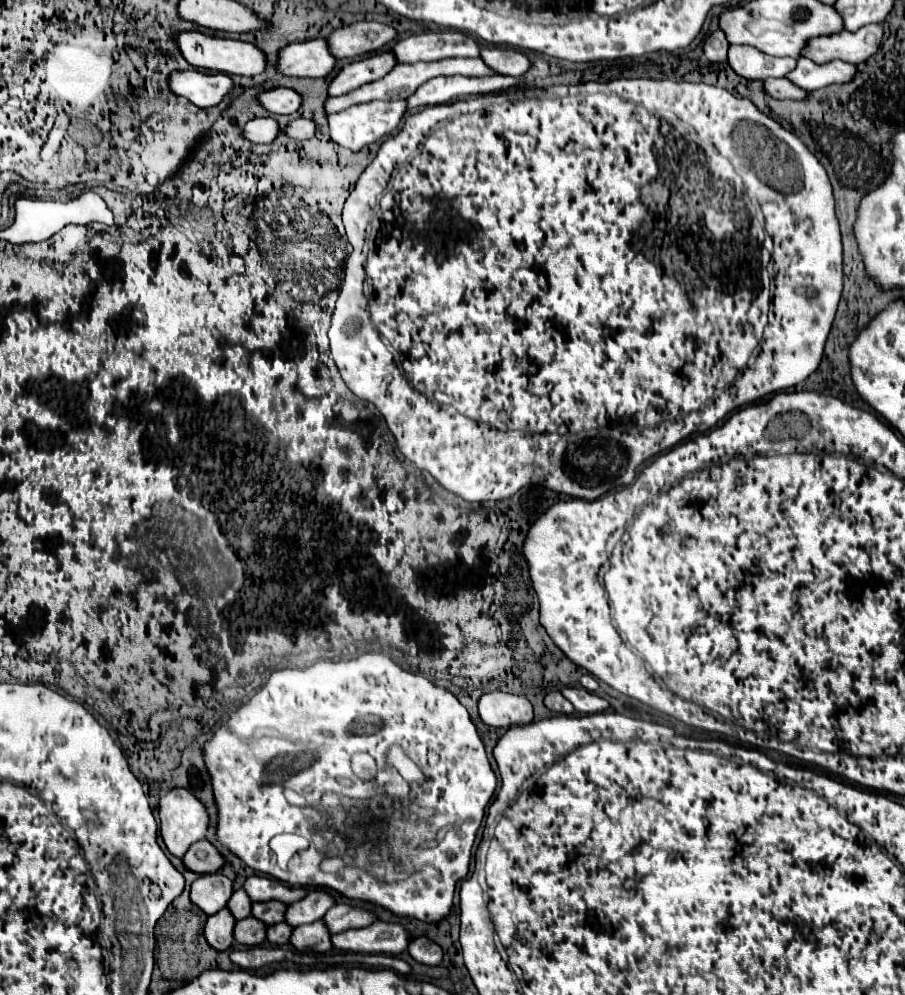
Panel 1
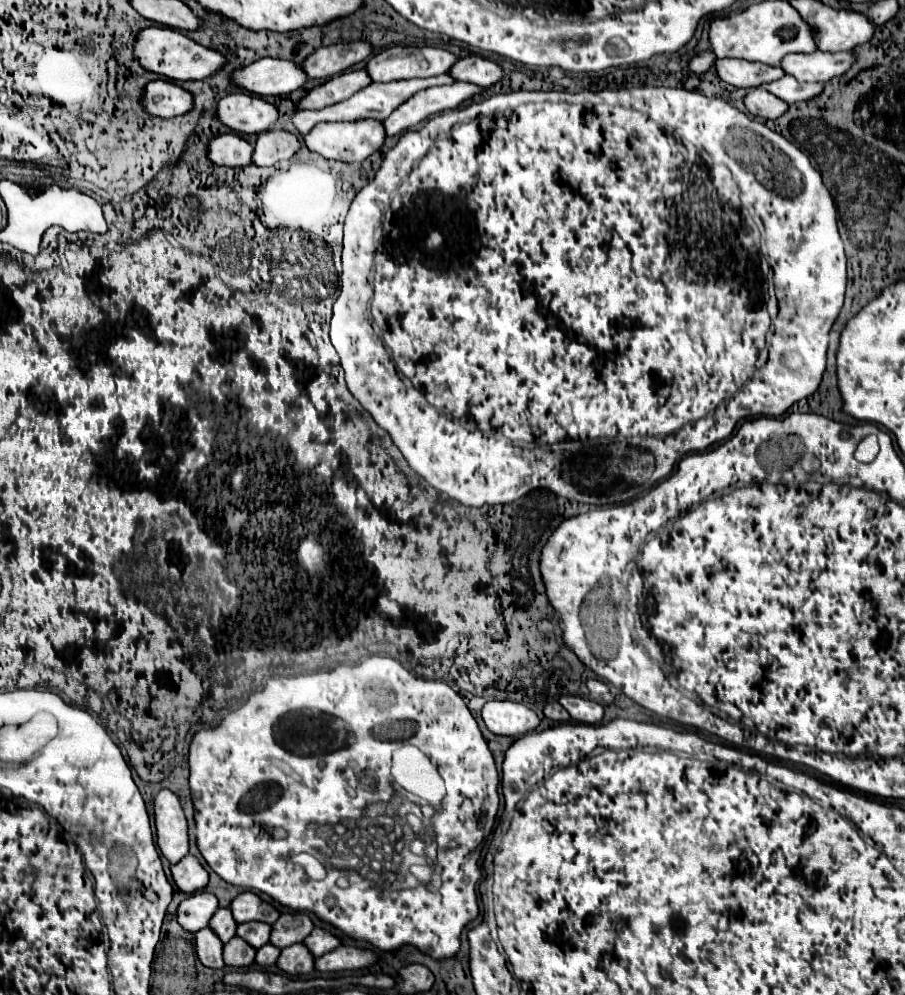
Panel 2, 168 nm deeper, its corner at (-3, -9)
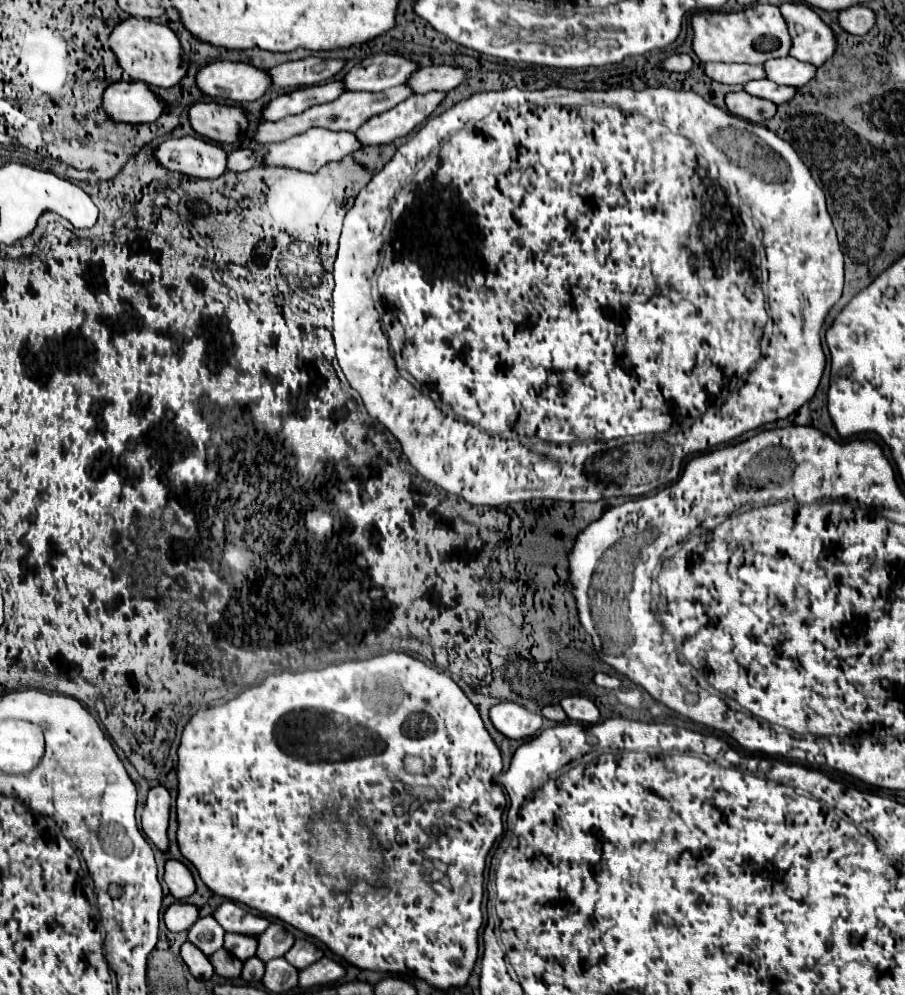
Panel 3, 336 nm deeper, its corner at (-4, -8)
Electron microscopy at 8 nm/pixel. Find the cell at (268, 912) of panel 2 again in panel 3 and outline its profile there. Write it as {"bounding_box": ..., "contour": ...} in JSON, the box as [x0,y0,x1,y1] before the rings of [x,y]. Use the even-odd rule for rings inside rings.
{"bounding_box":[214,901,270,935],"contour":[[[224,901],[214,911],[216,921],[228,931],[228,933],[244,933],[244,935],[260,935],[270,925],[270,921],[256,913],[242,911],[240,905],[234,901]]]}

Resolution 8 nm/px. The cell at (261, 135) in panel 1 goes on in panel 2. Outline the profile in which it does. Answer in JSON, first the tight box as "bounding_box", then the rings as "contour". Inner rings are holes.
{"bounding_box":[207,132,253,168],"contour":[[[227,132],[211,138],[211,142],[207,144],[207,158],[217,166],[241,168],[249,164],[251,150],[253,150],[251,142],[247,142],[235,132]]]}

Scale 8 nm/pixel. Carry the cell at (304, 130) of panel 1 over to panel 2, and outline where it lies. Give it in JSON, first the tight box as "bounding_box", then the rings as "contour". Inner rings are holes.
{"bounding_box":[251,130,301,166],"contour":[[[269,130],[259,134],[255,150],[251,154],[251,164],[273,166],[281,160],[289,160],[301,146],[299,136],[285,130]]]}

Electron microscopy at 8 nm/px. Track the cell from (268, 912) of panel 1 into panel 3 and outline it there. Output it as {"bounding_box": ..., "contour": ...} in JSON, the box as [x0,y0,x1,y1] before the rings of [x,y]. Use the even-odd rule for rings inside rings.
{"bounding_box":[224,933,258,961],"contour":[[[226,933],[224,947],[226,947],[234,957],[238,957],[240,961],[246,961],[248,957],[256,955],[256,949],[258,949],[258,937],[240,935],[240,933]]]}

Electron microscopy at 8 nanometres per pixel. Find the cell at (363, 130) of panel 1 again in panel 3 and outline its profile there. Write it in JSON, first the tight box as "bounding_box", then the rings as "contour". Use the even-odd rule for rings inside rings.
{"bounding_box":[262,127,362,171],"contour":[[[314,127],[314,129],[308,129],[306,133],[300,133],[288,141],[264,145],[262,149],[266,151],[266,157],[264,157],[266,167],[278,165],[278,167],[292,167],[292,169],[300,169],[300,171],[318,171],[322,165],[326,165],[330,161],[340,161],[346,155],[352,155],[354,151],[362,149],[362,143],[356,137],[356,133]]]}

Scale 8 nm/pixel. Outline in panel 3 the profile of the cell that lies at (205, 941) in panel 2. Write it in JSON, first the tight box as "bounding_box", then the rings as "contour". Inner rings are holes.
{"bounding_box":[180,941,214,979],"contour":[[[186,941],[186,943],[182,945],[180,955],[182,955],[184,963],[188,965],[188,969],[190,969],[196,977],[208,979],[208,977],[214,975],[214,967],[212,967],[212,963],[210,963],[210,957],[206,957],[194,943]]]}

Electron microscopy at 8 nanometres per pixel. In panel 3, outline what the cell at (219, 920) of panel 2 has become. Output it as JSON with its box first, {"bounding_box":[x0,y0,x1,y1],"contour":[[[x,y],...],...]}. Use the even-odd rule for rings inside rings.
{"bounding_box":[188,915,226,955],"contour":[[[208,915],[200,917],[196,925],[188,931],[188,941],[200,947],[206,955],[212,955],[216,949],[224,945],[224,935],[226,931],[220,927],[220,923],[212,915]]]}

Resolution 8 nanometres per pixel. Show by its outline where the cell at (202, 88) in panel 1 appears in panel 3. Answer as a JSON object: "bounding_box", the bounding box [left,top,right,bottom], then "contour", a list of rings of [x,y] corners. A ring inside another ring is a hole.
{"bounding_box":[104,81,168,123],"contour":[[[120,81],[104,91],[104,107],[114,121],[122,123],[152,123],[168,107],[146,83]]]}

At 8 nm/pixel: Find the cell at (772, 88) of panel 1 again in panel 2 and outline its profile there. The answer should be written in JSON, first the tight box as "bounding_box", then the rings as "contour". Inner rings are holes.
{"bounding_box":[743,88,787,120],"contour":[[[755,88],[755,90],[749,90],[747,96],[743,98],[743,104],[745,108],[753,114],[753,116],[759,116],[763,120],[775,120],[779,118],[781,114],[787,112],[787,104],[783,100],[779,100],[777,96],[769,94],[767,90],[763,88]]]}

